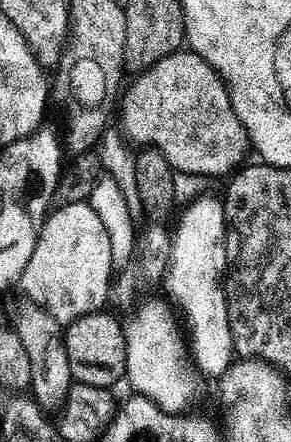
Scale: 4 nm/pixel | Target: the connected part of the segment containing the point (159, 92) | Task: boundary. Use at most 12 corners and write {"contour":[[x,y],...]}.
{"contour":[[190,50],[146,69],[123,104],[127,140],[176,173],[232,175],[247,131]]}

